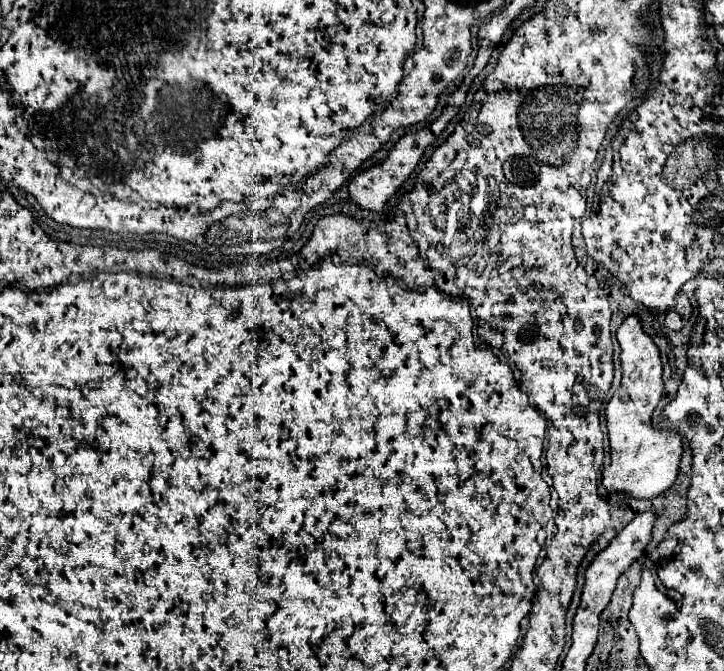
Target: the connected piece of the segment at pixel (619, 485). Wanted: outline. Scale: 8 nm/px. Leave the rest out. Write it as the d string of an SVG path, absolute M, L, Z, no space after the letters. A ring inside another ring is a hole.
M627 316L617 330L617 340L621 346L621 366L623 382L621 388L613 394L605 408L611 462L603 468L603 486L607 490L627 492L633 498L655 498L669 490L677 478L679 460L683 454L681 438L673 430L653 428L651 414L663 394L663 364L659 348L643 332L637 316Z

